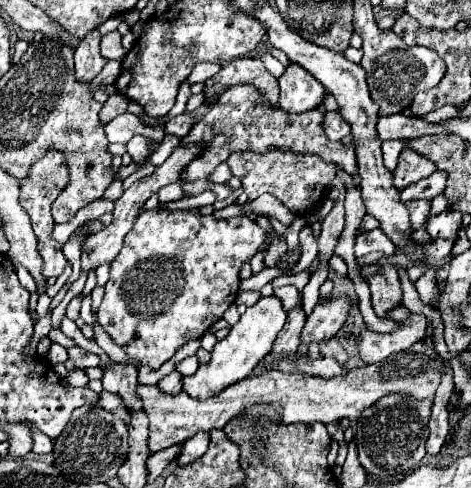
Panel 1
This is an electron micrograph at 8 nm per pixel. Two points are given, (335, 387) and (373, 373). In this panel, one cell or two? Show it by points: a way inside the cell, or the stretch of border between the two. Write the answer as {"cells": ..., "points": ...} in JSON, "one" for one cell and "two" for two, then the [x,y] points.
{"cells":"one","points":[[354,381]]}

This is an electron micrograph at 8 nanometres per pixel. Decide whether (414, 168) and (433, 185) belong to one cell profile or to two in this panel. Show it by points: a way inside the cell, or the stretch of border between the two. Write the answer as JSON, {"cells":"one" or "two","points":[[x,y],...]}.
{"cells":"two","points":[[400,192],[402,192],[402,190],[405,190],[409,185],[419,182],[422,178],[431,176],[436,170]]}

